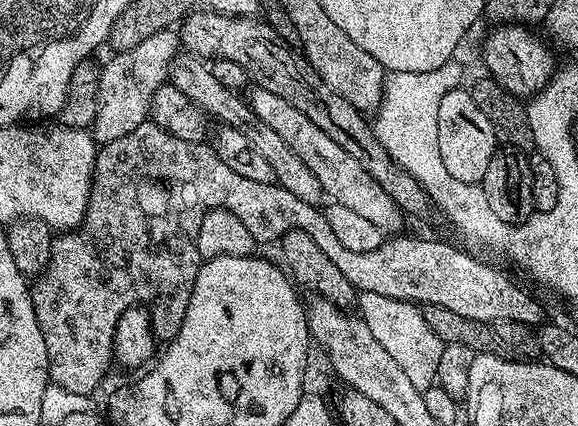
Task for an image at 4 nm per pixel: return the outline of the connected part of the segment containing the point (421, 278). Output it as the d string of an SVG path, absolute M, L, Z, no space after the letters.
M145 121L142 125L138 125L138 129L134 129L131 133L126 133L126 137L118 137L118 141L110 141L97 150L96 168L92 174L92 188L90 189L88 208L84 214L84 220L82 220L75 233L61 234L53 242L52 252L48 258L47 265L44 266L43 271L39 275L35 276L34 282L31 284L30 290L32 292L34 313L38 317L38 325L42 329L42 337L46 340L48 377L53 384L69 390L70 393L91 396L94 392L92 390L103 381L104 374L108 371L108 366L113 366L112 342L114 341L114 329L118 325L118 319L122 317L122 313L126 313L126 309L131 307L139 305L148 308L148 313L152 317L152 331L155 333L157 340L170 341L175 337L178 329L182 329L184 314L190 305L190 293L194 289L194 281L198 277L198 269L202 262L200 256L196 254L196 230L202 225L202 217L207 211L213 211L214 209L227 209L230 213L234 213L234 217L238 217L238 221L242 221L242 225L246 225L246 229L250 229L250 233L255 237L257 244L260 245L264 245L264 243L275 244L281 237L291 231L301 231L309 234L314 242L322 248L322 253L326 253L326 257L330 257L330 261L334 261L335 267L342 272L342 277L346 277L346 281L350 281L350 285L356 288L357 292L382 293L382 297L394 297L398 301L406 301L407 303L417 305L425 303L442 305L442 309L450 309L453 313L459 313L461 317L471 317L474 321L482 321L489 325L498 321L522 321L529 325L540 325L545 322L544 307L530 292L523 291L506 272L499 271L498 268L491 267L490 264L483 263L480 259L475 259L470 252L459 251L454 244L443 243L440 239L419 239L416 235L396 233L391 237L385 238L384 243L378 245L378 249L370 249L370 253L354 253L351 249L346 249L346 245L342 245L342 241L338 241L337 235L330 230L330 221L326 221L324 212L319 206L306 204L301 198L290 193L289 190L280 187L278 182L263 183L262 181L250 181L247 177L241 177L240 174L234 173L234 169L230 169L230 165L226 165L226 161L222 161L222 157L218 157L218 153L207 142L182 141L182 137L174 137L174 133L166 133L166 129L162 129L157 123Z

